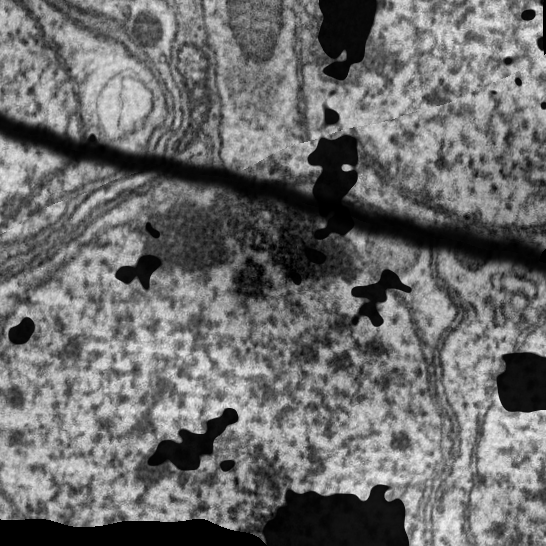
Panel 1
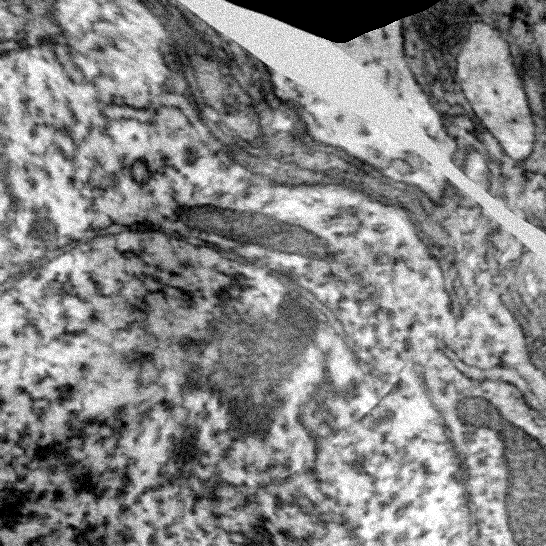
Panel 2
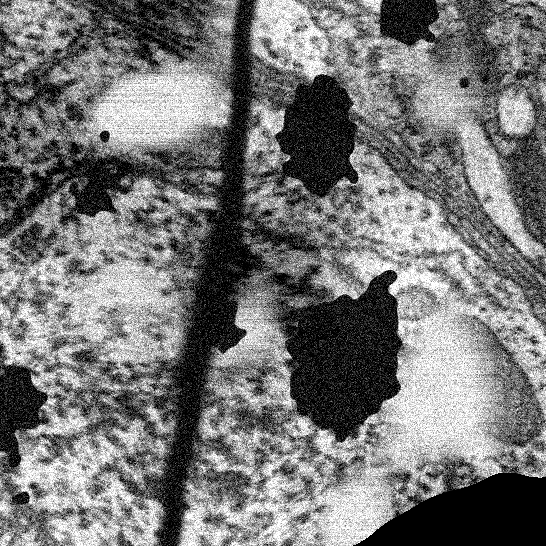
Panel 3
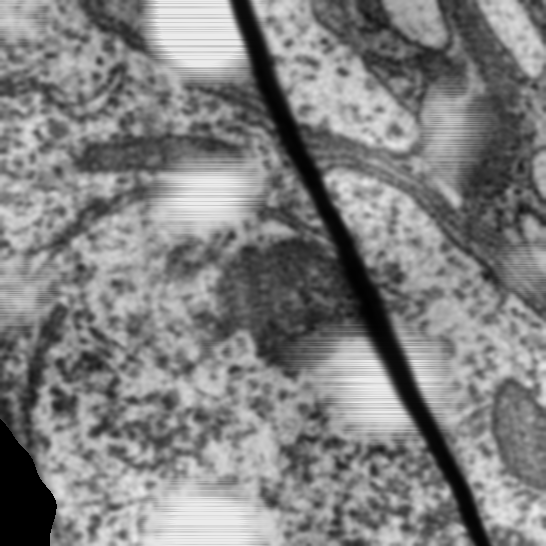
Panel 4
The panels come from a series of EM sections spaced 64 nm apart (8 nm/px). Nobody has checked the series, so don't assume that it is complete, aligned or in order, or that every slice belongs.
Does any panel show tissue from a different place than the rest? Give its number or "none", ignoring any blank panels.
1

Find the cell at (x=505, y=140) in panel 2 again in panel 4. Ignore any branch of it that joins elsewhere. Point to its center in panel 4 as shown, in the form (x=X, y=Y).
(x=411, y=5)

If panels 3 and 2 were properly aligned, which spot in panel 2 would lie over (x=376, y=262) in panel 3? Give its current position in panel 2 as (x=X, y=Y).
(x=442, y=366)

